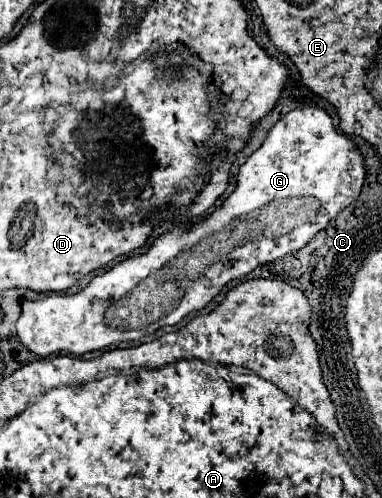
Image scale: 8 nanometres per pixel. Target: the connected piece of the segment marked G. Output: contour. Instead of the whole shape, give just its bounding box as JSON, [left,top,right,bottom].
[17,106,365,358]

